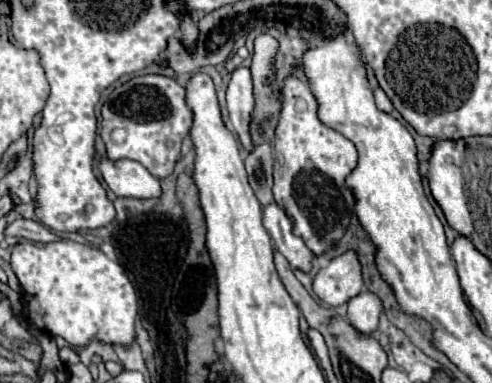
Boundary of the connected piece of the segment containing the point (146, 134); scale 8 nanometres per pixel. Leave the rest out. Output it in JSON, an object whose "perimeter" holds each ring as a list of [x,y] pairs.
{"perimeter":[[[142,75],[134,77],[128,83],[116,87],[110,95],[110,99],[102,107],[102,141],[106,143],[108,159],[118,161],[118,159],[134,159],[142,163],[154,177],[164,179],[174,171],[174,165],[180,157],[180,147],[184,137],[190,131],[192,125],[192,111],[188,109],[184,101],[184,87],[178,85],[174,79],[164,77],[164,75]]]}

